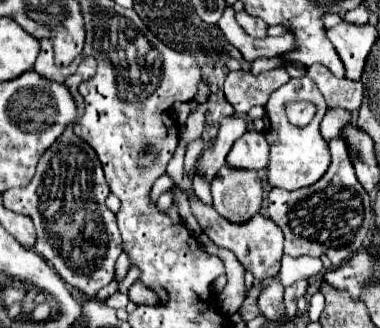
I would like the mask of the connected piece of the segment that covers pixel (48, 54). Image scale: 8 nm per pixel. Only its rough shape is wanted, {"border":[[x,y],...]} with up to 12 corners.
{"border":[[41,40],[41,54],[33,68],[47,80],[55,80],[51,42]]}

